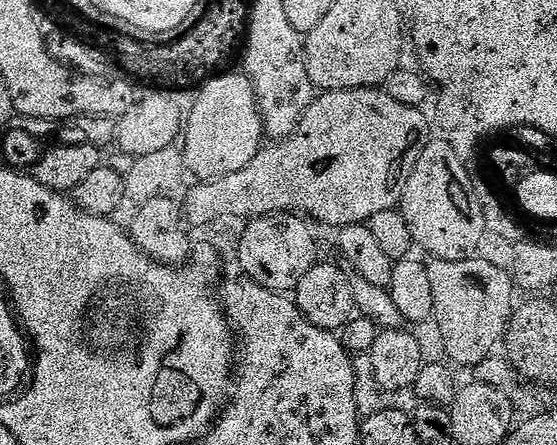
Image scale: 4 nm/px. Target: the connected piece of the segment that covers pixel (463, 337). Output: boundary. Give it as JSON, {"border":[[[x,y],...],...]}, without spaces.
{"border":[[[474,256],[458,262],[435,258],[428,263],[431,296],[435,296],[433,318],[445,345],[444,357],[454,367],[476,368],[484,358],[494,353],[502,345],[515,309],[515,283],[510,271],[500,270],[495,263],[481,257]]]}

